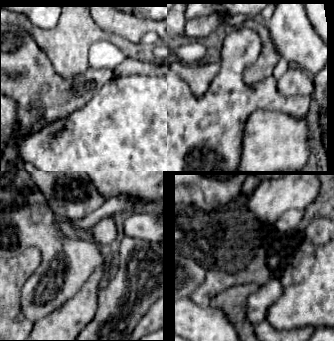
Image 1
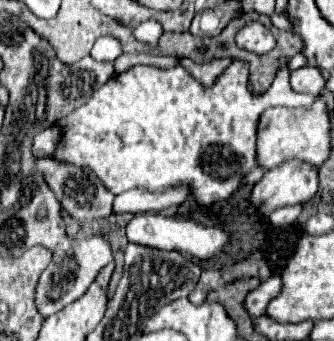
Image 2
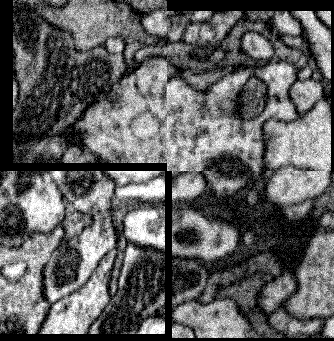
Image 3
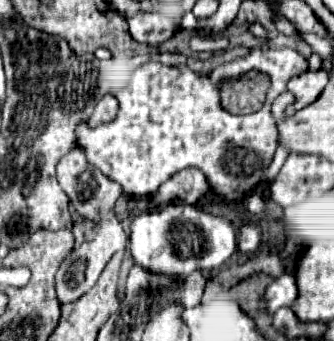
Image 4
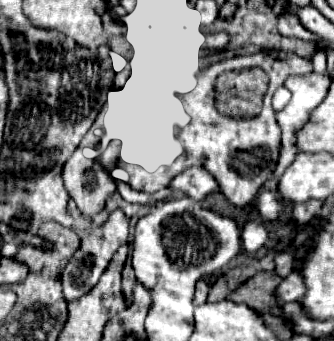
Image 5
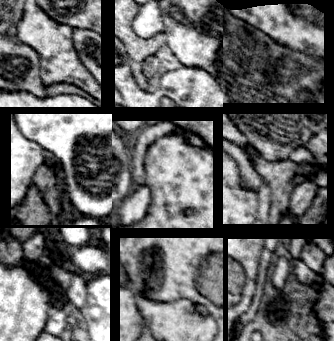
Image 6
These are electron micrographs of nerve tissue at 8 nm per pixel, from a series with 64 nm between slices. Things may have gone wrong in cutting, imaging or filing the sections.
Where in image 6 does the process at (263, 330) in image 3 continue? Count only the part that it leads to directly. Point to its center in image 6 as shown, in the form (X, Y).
(31, 217)

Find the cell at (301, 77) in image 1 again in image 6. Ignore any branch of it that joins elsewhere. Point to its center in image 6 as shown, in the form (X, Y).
(176, 324)

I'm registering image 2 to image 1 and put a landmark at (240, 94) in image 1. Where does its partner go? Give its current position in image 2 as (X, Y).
(248, 91)

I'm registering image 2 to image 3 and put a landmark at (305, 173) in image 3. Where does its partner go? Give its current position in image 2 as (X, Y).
(300, 176)

